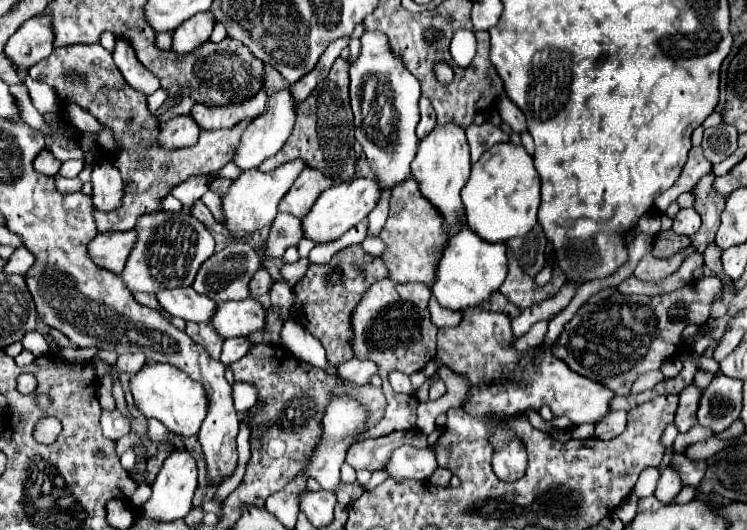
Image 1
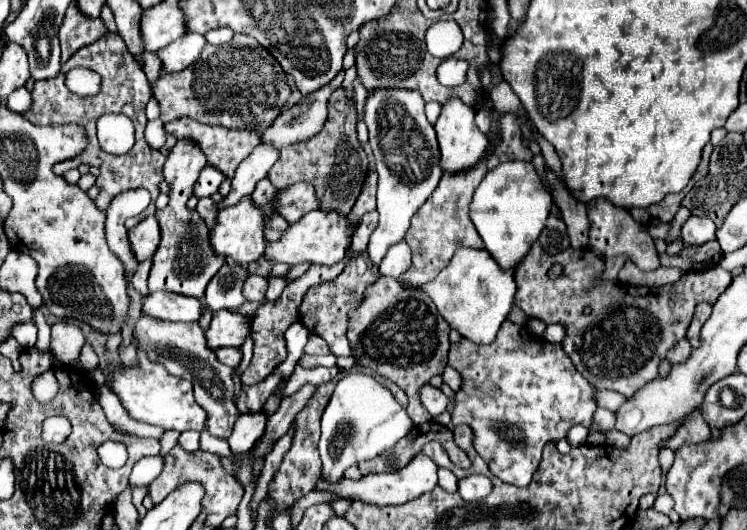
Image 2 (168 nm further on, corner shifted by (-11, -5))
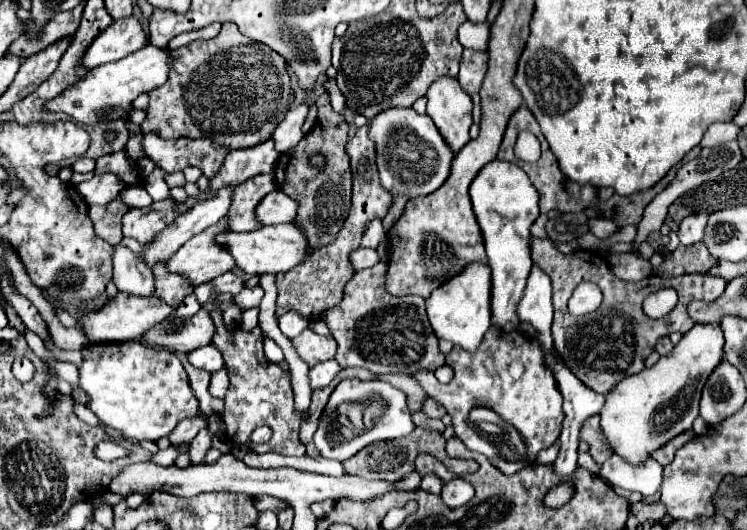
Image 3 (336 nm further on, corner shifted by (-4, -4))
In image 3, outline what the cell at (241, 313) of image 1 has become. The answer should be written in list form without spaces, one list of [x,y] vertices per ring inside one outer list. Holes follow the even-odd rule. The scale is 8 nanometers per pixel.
[[[201,308],[193,318],[181,322],[177,318],[169,318],[157,326],[153,326],[143,338],[151,346],[169,346],[173,350],[181,350],[189,354],[199,346],[207,346],[213,340],[215,326],[209,318],[209,312]]]

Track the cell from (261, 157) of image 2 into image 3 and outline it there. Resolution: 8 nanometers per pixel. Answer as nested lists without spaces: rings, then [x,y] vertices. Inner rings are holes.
[[[223,186],[213,198],[197,202],[185,214],[179,214],[151,244],[145,244],[145,264],[153,266],[159,260],[171,258],[191,236],[217,224],[229,210],[235,186]]]

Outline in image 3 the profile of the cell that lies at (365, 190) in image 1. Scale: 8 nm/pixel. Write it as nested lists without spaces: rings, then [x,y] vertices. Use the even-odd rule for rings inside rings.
[[[295,222],[277,224],[277,226],[263,226],[255,232],[227,232],[217,236],[217,242],[223,244],[235,258],[237,268],[241,268],[247,274],[279,274],[287,272],[293,266],[305,262],[313,250],[309,250],[309,242],[305,242],[305,234],[301,234],[301,228]]]

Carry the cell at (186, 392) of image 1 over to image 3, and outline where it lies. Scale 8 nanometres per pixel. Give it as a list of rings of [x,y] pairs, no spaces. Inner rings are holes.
[[[101,342],[81,350],[83,364],[79,368],[79,386],[89,394],[89,408],[105,426],[121,430],[129,440],[159,440],[167,436],[181,420],[199,414],[199,402],[189,386],[187,372],[179,358],[169,352],[155,352],[139,346],[139,342]]]

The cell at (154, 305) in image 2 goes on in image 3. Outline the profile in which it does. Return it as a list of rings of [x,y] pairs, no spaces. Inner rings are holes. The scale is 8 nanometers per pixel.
[[[117,294],[115,300],[109,300],[99,312],[91,312],[83,318],[83,332],[89,338],[89,342],[129,342],[141,338],[145,330],[151,330],[157,322],[163,322],[173,314],[173,306],[165,306],[161,298],[149,296],[129,296],[129,294]]]

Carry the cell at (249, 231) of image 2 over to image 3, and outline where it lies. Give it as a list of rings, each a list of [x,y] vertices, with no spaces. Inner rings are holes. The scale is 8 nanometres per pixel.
[[[221,218],[217,226],[209,226],[201,234],[195,234],[173,258],[169,258],[167,268],[171,272],[179,272],[191,280],[193,286],[211,282],[213,278],[229,272],[235,268],[233,256],[223,246],[217,246],[215,236],[225,234],[229,230],[229,218]]]

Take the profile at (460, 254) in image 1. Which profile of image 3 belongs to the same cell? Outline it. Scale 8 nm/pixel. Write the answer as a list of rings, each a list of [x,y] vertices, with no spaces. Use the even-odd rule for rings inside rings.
[[[487,264],[465,266],[457,278],[443,282],[427,298],[429,322],[441,340],[451,340],[453,344],[473,352],[483,340],[483,334],[491,326],[491,270]]]

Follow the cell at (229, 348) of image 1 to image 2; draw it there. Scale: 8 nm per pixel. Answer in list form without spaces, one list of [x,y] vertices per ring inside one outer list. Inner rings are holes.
[[[220,347],[220,349],[216,349],[216,357],[220,359],[220,363],[224,363],[228,367],[236,367],[242,359],[242,351],[238,347]]]

